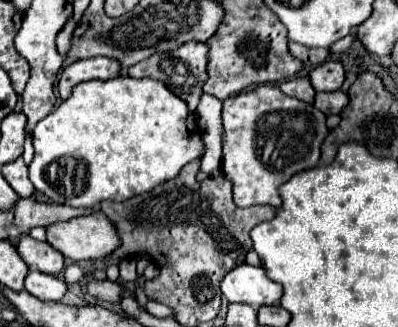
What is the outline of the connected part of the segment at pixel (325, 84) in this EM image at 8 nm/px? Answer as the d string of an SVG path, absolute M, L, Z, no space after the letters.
M330 59L324 65L314 67L308 77L314 91L338 91L344 81L344 69L340 61Z

